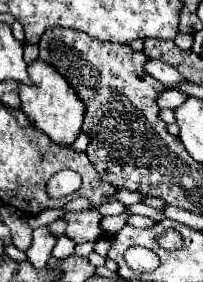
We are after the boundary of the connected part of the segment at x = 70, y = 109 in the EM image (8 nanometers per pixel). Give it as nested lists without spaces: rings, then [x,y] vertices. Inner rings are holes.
[[[37,58],[29,64],[29,76],[31,86],[19,84],[19,96],[21,96],[21,110],[27,114],[27,118],[43,130],[49,138],[53,138],[59,144],[73,144],[85,116],[85,104],[79,100],[77,92],[69,86],[69,82],[47,62]]]

